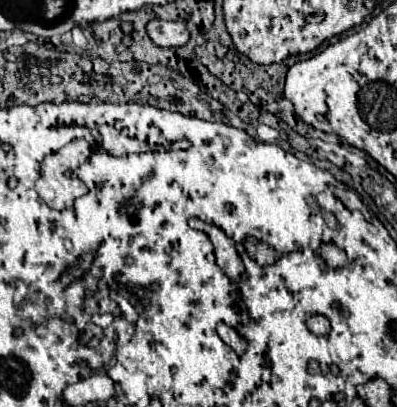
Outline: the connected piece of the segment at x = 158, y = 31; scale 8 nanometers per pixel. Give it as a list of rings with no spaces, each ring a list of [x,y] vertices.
[[[154,18],[148,22],[146,30],[148,30],[148,36],[152,38],[152,42],[162,48],[184,46],[190,38],[190,32],[186,30],[186,26],[182,22],[174,22],[174,20]]]

